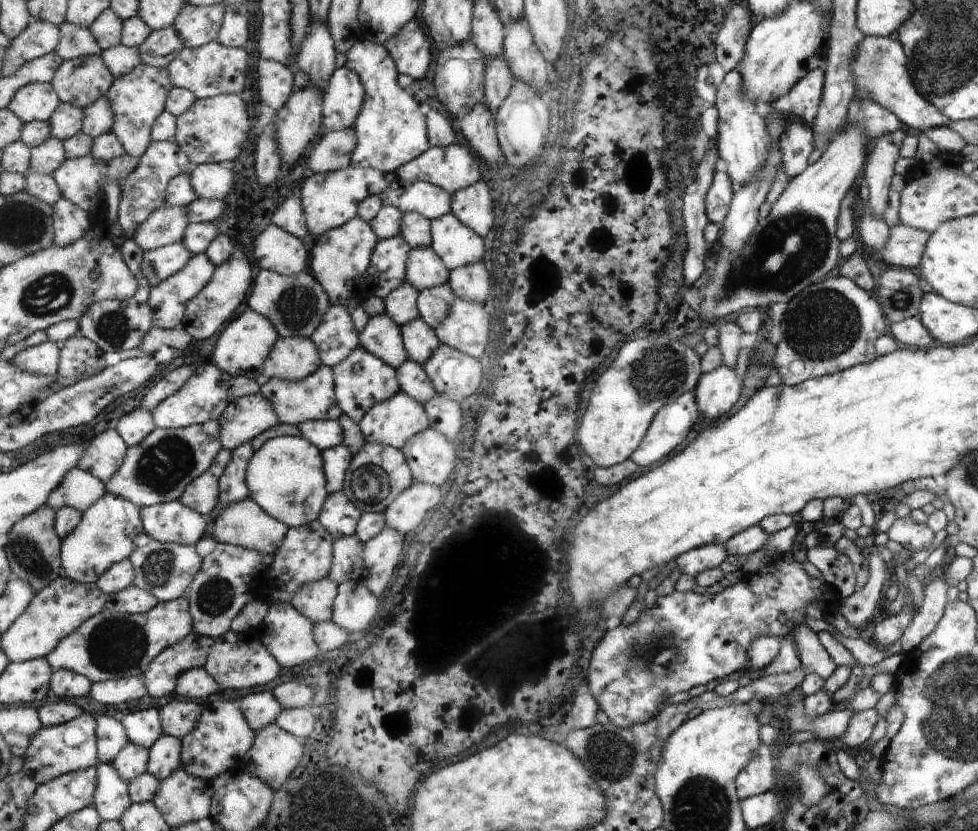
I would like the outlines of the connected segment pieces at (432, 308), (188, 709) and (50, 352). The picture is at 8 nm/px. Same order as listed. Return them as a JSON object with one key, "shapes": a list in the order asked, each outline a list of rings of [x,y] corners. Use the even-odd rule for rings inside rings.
{"shapes":[[[[449,282],[432,286],[419,292],[419,316],[430,328],[438,329],[440,322],[448,316],[448,310],[456,299],[454,290],[450,288]]],[[[190,699],[172,700],[161,709],[164,732],[184,739],[196,729],[205,707]]],[[[48,340],[46,343],[28,348],[26,352],[22,352],[10,362],[14,362],[16,366],[22,366],[26,372],[57,376],[61,366],[61,353],[62,349],[58,344]]]]}

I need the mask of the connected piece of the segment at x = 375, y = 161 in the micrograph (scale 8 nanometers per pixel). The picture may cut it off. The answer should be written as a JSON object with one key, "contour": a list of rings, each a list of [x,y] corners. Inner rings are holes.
{"contour":[[[361,39],[345,53],[345,56],[345,66],[359,73],[360,81],[363,82],[366,90],[363,110],[353,128],[358,143],[351,166],[395,173],[431,148],[427,118],[422,116],[418,102],[406,90],[402,90],[394,80],[394,76],[398,76],[395,62],[383,45]]]}

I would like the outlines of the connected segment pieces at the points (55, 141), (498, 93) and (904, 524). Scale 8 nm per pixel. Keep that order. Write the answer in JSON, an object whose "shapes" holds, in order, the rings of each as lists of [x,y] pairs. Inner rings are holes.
{"shapes":[[[[52,136],[42,146],[34,149],[32,170],[30,172],[55,174],[69,159],[66,148],[66,140],[62,140],[58,136]]],[[[503,56],[488,58],[485,68],[485,104],[490,108],[490,112],[495,112],[500,108],[500,104],[507,100],[512,84],[515,84],[515,78]]],[[[911,516],[897,519],[886,534],[890,540],[901,544],[910,552],[932,550],[933,548],[934,534],[932,534],[932,530],[926,526],[926,523],[913,522]],[[930,544],[932,544],[932,548],[930,548]]]]}

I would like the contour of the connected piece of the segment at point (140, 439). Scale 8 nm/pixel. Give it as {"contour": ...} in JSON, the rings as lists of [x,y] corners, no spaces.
{"contour":[[[138,408],[124,415],[117,426],[129,448],[143,444],[157,428],[153,413],[144,408]]]}

